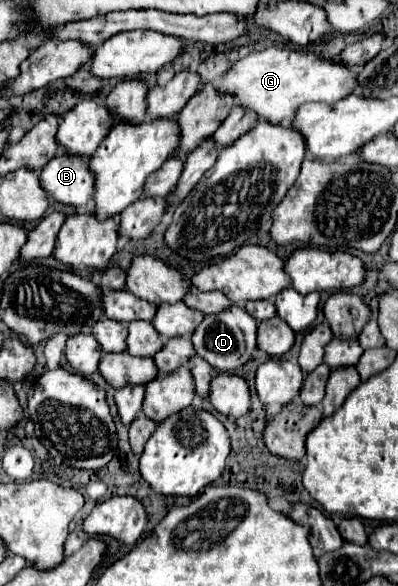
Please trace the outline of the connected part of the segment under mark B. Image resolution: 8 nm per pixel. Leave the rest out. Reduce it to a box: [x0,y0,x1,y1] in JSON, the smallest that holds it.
[41,155,95,207]

